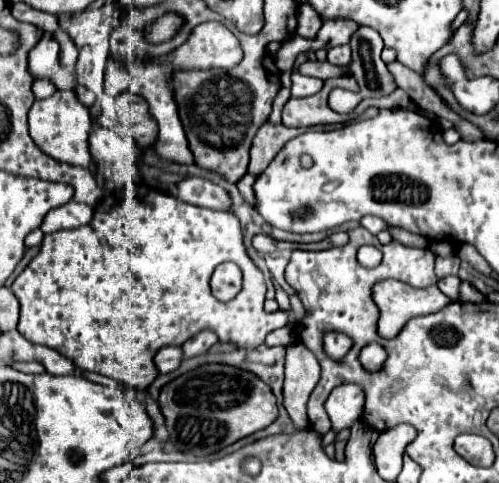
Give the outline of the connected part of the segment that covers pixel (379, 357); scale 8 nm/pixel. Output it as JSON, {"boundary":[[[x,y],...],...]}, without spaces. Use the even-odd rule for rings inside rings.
{"boundary":[[[369,343],[359,353],[359,361],[361,361],[363,369],[369,373],[381,371],[385,365],[385,359],[387,359],[387,351],[379,343]]]}

